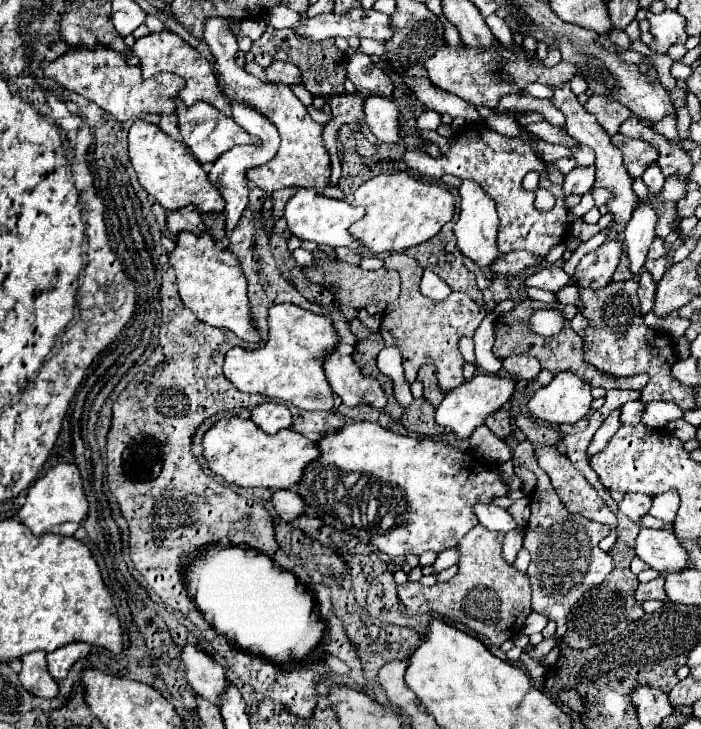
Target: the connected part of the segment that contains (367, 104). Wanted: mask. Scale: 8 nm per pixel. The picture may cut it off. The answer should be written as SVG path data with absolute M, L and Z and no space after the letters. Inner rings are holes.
M368 95L364 99L364 113L366 113L366 125L380 141L386 143L400 141L400 111L394 99Z

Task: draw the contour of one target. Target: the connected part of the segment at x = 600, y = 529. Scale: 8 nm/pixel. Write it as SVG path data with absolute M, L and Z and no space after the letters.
M522 441L516 447L514 465L538 475L538 485L532 493L530 503L530 521L524 527L524 547L532 555L528 567L528 579L532 585L532 609L554 621L558 625L558 637L562 637L566 633L570 609L586 591L590 591L594 585L600 585L612 571L612 559L598 549L598 541L604 539L610 529L582 515L572 515L564 511L564 505L550 485L546 471L542 471L534 459L534 449L530 441Z

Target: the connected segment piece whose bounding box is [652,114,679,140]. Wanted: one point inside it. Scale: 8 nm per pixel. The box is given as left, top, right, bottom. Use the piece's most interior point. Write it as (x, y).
(667, 127)

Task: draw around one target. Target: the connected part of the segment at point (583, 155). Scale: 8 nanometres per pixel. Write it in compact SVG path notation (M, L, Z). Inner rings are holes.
M578 145L572 149L574 153L574 159L578 165L582 167L588 167L588 165L594 165L594 155L592 155L592 149L590 147L584 147L584 145Z

